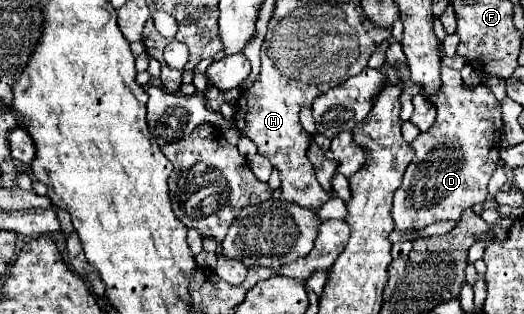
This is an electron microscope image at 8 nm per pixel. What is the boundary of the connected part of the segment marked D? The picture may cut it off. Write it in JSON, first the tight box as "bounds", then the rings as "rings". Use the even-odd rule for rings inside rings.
{"bounds":[393,66,503,232],"rings":[[[443,66],[441,80],[443,90],[433,98],[437,120],[411,142],[415,158],[393,198],[393,222],[399,232],[421,230],[437,222],[459,222],[461,212],[485,202],[487,182],[497,170],[503,128],[501,102],[485,84],[467,88],[459,70]]]}

